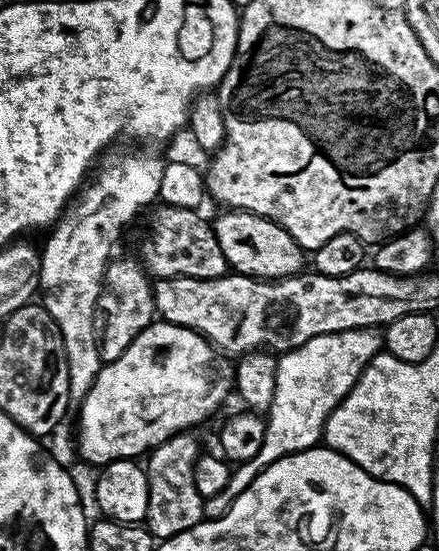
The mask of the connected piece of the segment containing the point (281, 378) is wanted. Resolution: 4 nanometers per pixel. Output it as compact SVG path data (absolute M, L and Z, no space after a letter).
M377 328L349 329L316 335L316 339L308 339L308 343L281 354L276 371L276 395L268 414L270 426L266 430L264 447L260 447L252 460L241 462L231 472L224 491L203 502L203 516L207 520L222 517L234 498L247 490L265 467L288 454L315 448L323 440L326 420L332 411L345 399L348 391L352 391L366 364L383 349L384 337Z

